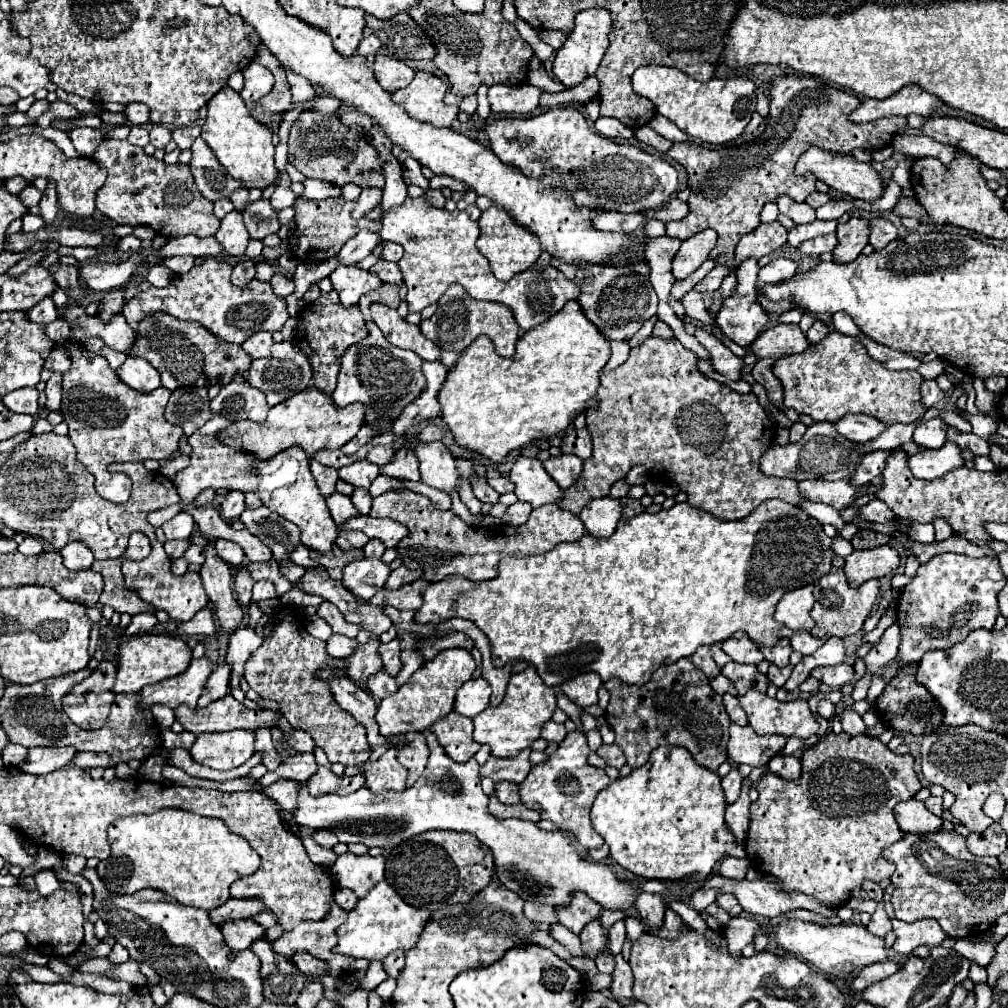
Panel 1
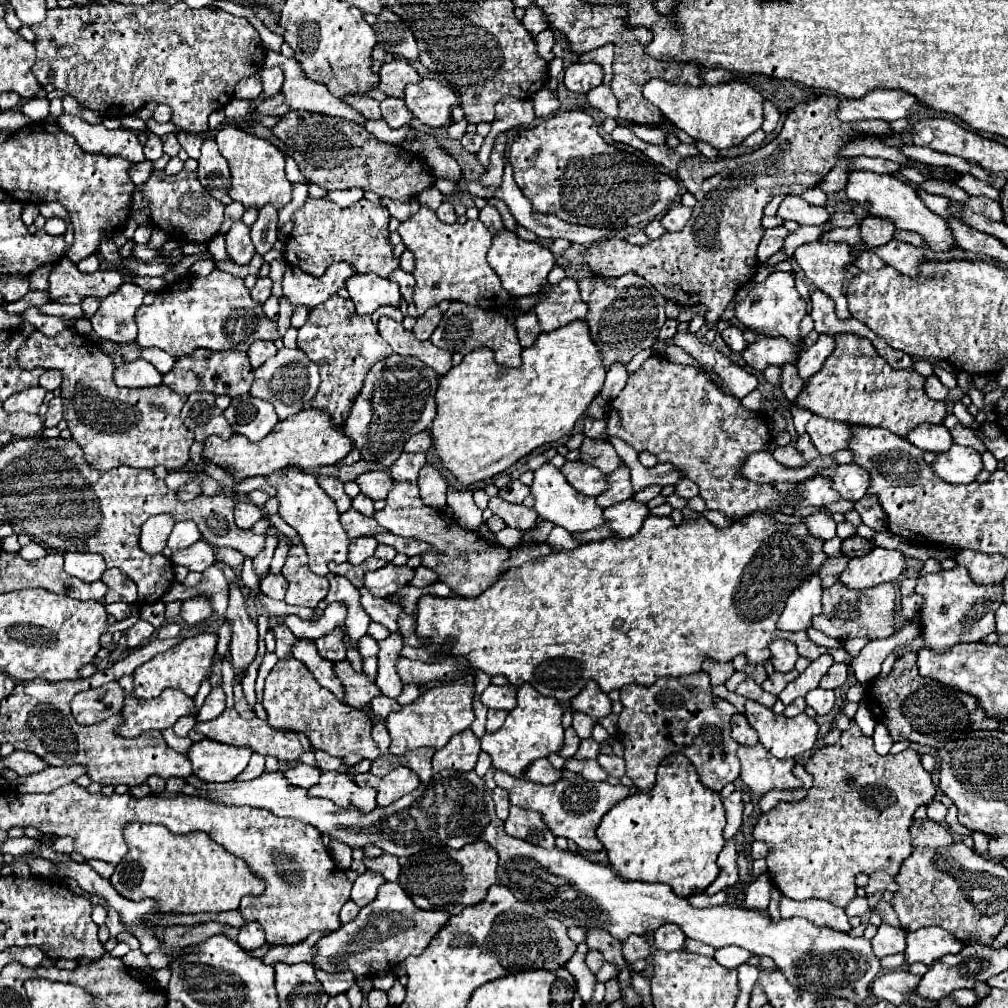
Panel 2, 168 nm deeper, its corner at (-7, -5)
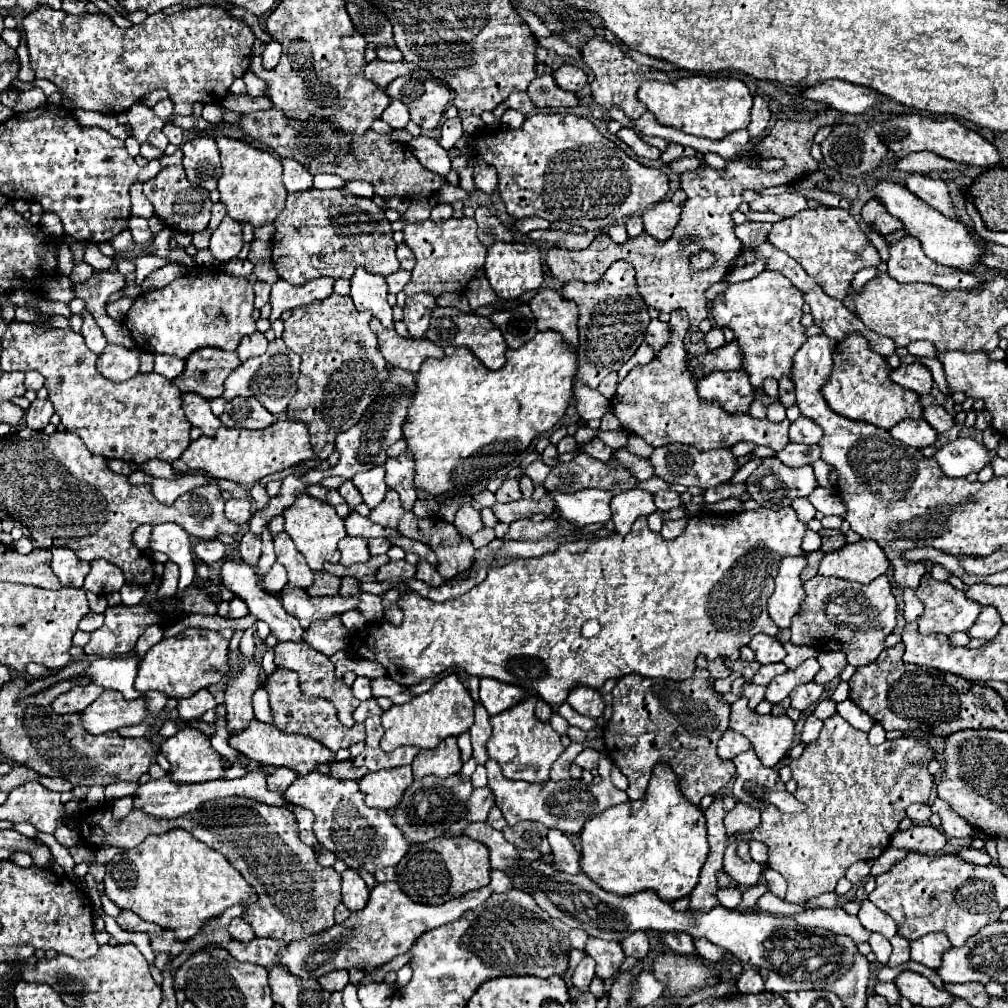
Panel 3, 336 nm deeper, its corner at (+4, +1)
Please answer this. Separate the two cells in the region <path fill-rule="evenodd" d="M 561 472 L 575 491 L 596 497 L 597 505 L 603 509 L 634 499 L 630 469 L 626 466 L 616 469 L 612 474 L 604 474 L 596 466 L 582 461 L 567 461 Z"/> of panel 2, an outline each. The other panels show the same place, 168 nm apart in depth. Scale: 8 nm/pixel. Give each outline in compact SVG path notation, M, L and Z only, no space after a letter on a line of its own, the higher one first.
M567 461L561 468L561 472L567 479L567 483L575 488L575 491L582 492L584 495L598 497L609 489L606 474L599 471L596 466L590 466L582 461Z
M620 467L612 474L606 474L609 489L603 494L596 497L597 505L603 509L625 502L625 500L634 499L634 489L630 480L630 469L628 467Z

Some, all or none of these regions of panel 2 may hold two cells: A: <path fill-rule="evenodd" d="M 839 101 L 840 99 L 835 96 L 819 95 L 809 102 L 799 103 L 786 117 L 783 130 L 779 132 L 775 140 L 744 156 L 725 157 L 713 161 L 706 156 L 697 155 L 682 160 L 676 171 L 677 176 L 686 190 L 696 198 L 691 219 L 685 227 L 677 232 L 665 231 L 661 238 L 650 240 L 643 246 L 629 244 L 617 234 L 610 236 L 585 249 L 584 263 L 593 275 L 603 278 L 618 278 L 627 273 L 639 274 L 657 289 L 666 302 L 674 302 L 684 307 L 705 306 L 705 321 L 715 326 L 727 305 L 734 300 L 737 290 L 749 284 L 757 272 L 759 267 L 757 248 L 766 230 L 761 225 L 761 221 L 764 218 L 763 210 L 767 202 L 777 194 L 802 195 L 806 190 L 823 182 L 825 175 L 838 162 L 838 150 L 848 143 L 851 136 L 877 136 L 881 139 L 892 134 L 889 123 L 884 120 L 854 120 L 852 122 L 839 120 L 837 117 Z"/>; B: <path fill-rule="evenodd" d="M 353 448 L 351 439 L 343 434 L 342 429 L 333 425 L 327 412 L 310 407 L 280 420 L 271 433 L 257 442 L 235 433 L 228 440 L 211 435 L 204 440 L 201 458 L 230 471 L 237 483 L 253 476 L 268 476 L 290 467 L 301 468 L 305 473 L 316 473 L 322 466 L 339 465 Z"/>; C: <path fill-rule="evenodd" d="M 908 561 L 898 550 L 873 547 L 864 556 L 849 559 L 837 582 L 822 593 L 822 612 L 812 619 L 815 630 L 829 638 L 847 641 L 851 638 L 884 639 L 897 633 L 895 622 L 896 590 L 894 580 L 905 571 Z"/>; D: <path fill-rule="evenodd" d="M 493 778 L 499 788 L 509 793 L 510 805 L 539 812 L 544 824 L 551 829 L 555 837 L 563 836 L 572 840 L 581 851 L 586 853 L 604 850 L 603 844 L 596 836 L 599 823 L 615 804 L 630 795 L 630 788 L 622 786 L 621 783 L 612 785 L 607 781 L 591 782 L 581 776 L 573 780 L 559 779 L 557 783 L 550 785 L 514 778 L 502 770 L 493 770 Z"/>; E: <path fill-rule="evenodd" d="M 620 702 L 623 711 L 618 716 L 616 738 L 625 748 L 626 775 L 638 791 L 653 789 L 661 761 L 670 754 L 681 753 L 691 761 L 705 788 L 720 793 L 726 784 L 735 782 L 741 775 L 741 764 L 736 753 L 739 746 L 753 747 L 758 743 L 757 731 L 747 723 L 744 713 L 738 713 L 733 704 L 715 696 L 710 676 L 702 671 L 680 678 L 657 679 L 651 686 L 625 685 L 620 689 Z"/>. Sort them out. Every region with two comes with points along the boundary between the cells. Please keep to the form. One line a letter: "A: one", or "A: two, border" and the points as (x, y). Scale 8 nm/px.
A: one
B: one
C: two, border (838, 580), (850, 588), (857, 589), (873, 587), (878, 583), (892, 583)
D: one
E: two, border (737, 713), (730, 719), (729, 727), (730, 735), (740, 745)

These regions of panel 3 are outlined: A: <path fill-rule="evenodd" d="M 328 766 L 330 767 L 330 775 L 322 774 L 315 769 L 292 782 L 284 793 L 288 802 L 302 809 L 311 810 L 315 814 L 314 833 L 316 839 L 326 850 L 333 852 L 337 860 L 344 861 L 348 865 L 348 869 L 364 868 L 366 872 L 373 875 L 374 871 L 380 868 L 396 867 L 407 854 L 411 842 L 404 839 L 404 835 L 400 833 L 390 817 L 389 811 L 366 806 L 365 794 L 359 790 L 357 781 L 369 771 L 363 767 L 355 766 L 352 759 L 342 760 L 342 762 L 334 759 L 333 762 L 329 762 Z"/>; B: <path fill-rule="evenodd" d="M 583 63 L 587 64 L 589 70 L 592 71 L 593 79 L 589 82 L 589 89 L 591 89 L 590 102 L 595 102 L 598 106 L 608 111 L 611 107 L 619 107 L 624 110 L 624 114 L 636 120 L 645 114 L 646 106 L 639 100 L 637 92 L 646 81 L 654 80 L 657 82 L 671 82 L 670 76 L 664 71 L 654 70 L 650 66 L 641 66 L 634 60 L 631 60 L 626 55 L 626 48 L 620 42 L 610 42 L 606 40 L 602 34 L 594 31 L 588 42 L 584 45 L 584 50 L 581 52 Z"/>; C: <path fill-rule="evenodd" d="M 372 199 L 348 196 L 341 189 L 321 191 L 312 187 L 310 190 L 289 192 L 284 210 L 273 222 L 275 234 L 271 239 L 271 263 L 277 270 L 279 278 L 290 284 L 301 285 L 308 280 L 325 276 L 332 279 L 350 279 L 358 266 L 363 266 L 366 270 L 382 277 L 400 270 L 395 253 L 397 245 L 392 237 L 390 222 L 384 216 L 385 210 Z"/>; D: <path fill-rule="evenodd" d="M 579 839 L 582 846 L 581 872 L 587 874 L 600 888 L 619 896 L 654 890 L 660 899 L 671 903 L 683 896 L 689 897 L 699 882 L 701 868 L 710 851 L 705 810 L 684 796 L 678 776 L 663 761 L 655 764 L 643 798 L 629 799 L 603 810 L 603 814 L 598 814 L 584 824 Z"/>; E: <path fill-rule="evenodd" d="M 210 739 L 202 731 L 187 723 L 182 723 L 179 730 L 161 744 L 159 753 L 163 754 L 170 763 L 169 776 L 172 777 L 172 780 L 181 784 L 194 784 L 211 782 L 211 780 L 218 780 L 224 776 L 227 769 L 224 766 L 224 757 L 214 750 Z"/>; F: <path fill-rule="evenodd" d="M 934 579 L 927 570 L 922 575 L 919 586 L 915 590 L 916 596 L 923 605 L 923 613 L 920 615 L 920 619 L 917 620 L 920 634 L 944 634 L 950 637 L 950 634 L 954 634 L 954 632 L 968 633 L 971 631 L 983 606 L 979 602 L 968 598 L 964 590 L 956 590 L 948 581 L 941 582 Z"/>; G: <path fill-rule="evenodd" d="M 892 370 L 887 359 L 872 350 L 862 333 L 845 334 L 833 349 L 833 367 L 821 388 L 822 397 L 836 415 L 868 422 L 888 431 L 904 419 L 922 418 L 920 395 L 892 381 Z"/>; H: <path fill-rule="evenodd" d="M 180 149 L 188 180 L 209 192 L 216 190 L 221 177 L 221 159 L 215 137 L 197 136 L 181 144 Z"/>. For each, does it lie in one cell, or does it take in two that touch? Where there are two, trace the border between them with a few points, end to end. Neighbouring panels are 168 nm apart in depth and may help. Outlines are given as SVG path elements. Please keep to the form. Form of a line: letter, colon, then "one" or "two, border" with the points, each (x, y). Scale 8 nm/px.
A: two, border (328, 775), (338, 779), (357, 780)
B: one
C: one
D: one
E: one
F: one
G: one
H: one

